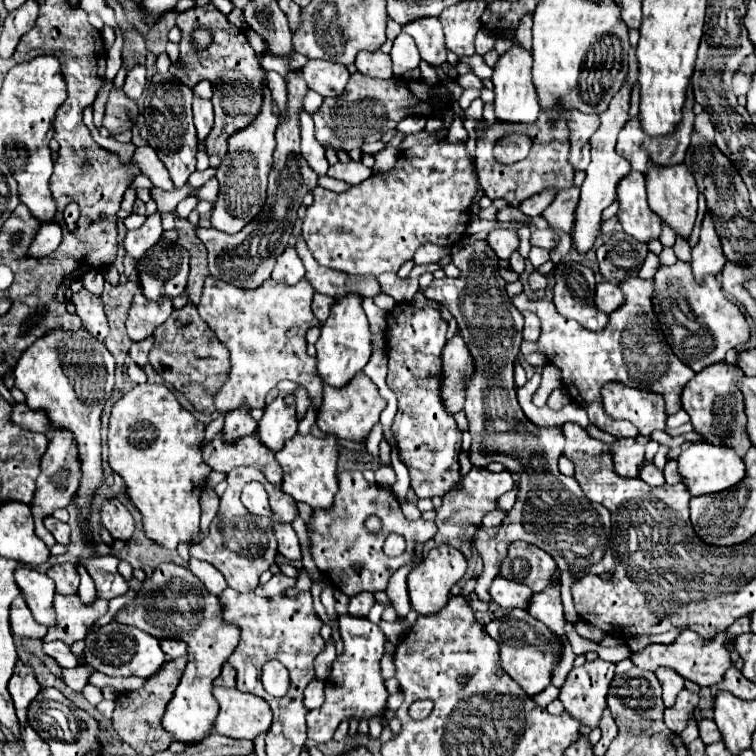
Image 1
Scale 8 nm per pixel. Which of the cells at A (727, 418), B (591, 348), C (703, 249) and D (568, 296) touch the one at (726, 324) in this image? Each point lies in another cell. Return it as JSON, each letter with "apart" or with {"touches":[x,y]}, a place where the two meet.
{"A":{"touches":[709,365]},"B":{"touches":[663,333]},"C":{"touches":[694,276]},"D":"apart"}

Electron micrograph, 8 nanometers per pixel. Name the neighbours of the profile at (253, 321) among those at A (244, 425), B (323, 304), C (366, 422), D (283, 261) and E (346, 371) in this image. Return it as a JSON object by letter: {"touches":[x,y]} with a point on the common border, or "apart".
{"A":{"touches":[239,405]},"B":{"touches":[312,310]},"C":{"touches":[321,396]},"D":{"touches":[286,283]},"E":{"touches":[316,370]}}

